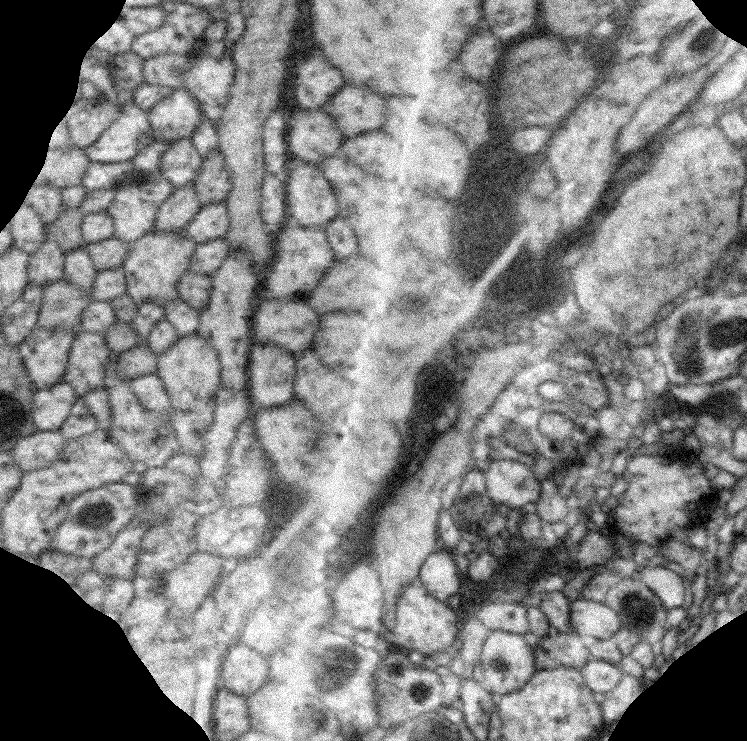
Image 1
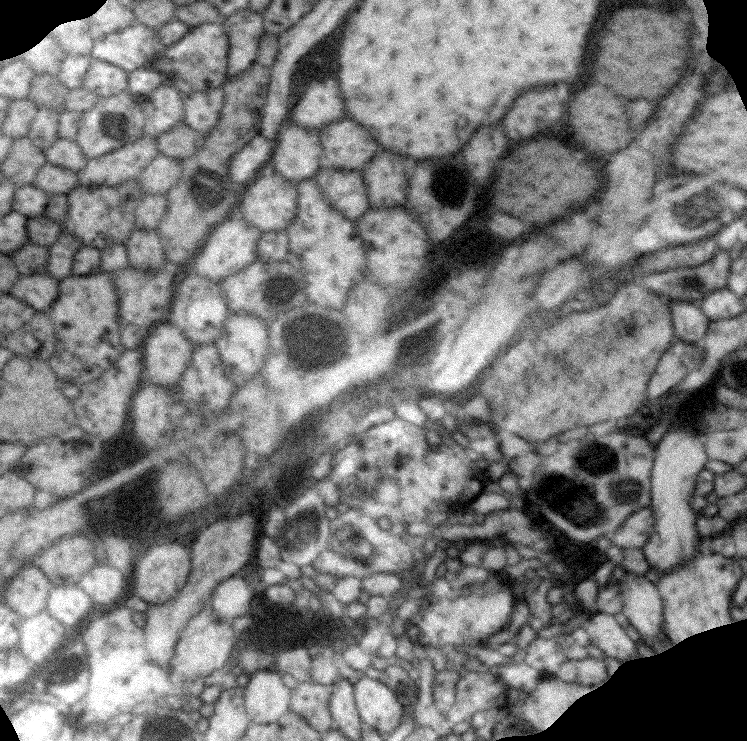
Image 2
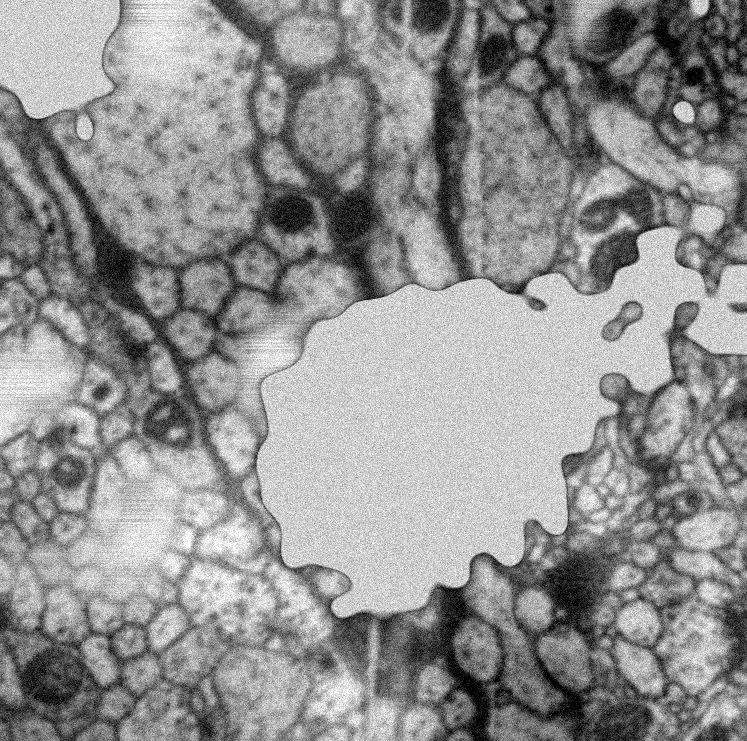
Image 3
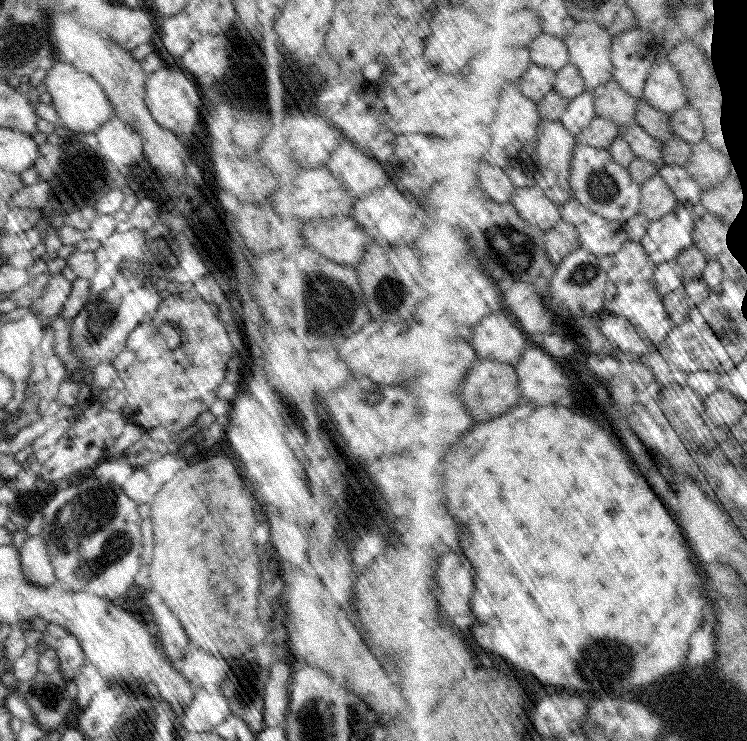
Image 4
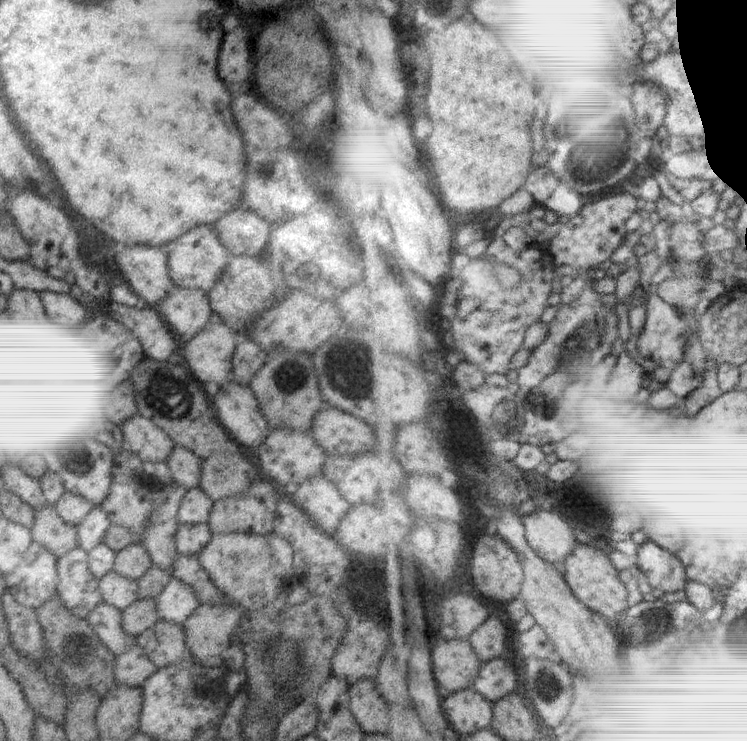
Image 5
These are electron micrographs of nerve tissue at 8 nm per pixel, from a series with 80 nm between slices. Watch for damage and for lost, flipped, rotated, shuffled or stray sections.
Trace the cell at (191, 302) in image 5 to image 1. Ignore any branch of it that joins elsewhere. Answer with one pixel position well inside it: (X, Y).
(313, 136)

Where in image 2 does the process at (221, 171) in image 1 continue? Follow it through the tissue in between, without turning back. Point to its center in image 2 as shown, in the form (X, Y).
(182, 141)

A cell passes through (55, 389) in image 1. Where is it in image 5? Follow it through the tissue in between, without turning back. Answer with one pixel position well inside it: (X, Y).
(107, 621)

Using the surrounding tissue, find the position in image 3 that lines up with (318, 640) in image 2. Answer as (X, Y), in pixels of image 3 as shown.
(613, 549)

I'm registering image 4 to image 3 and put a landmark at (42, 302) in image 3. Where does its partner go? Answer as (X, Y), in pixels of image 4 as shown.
(658, 353)

